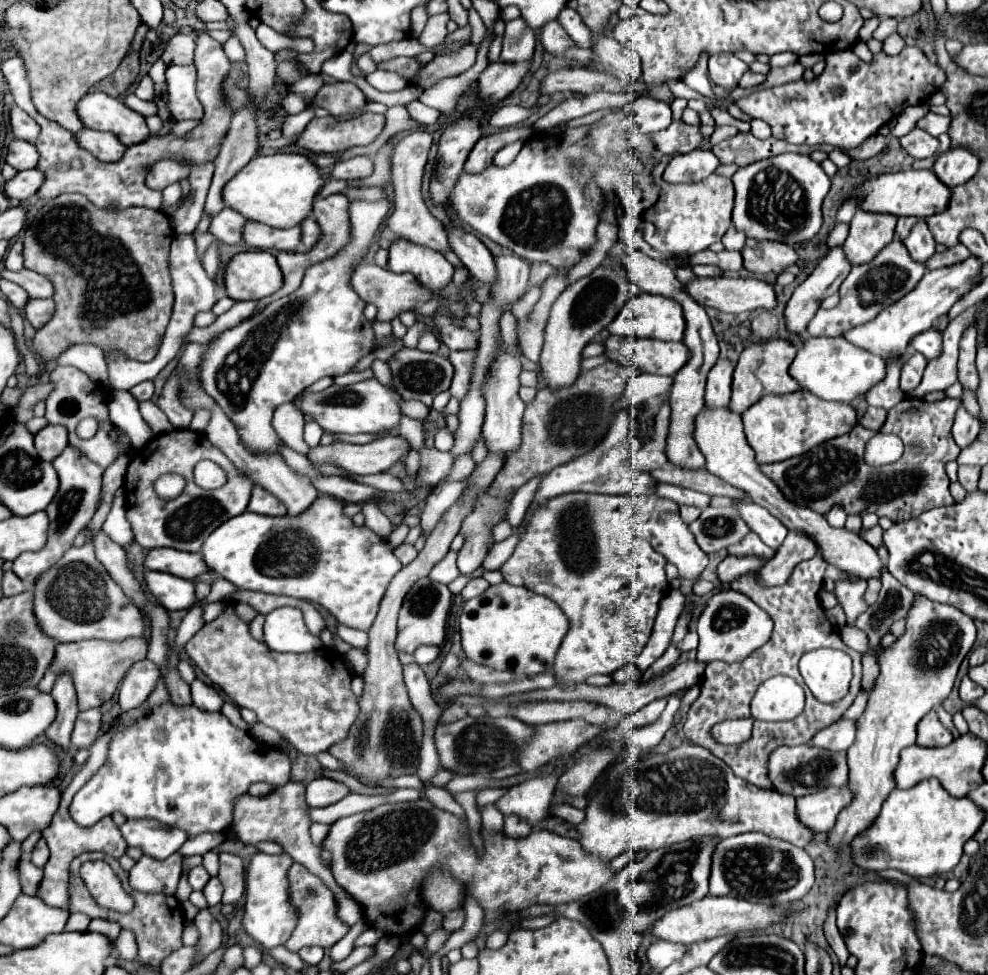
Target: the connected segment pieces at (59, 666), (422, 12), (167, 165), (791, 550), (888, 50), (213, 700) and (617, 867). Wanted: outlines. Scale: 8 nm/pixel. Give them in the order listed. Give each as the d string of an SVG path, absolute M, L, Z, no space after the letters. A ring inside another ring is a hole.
M128 637L126 641L90 639L80 643L58 643L52 669L56 673L62 671L72 673L78 693L78 709L86 711L92 707L100 707L104 701L108 701L118 689L122 677L126 675L126 669L130 669L136 661L144 659L146 651L148 651L148 641L142 637Z
M418 5L414 11L412 11L412 37L418 37L422 33L422 29L426 27L426 21L428 21L428 11L426 11L426 5Z
M160 159L150 167L146 175L146 185L150 189L164 189L166 185L180 181L182 177L188 177L188 173L190 167L184 167L174 159Z
M790 531L782 547L776 551L774 559L770 559L762 569L756 573L756 581L762 587L778 587L790 579L792 569L818 553L816 543L800 531Z
M898 33L890 35L890 37L884 41L884 53L886 53L886 55L898 55L898 53L902 51L902 47L904 47L904 41L902 41L902 37L900 37Z
M200 679L192 681L192 703L202 711L220 711L224 699L218 695L218 691Z
M628 851L620 856L614 858L610 862L610 868L614 872L619 872L622 870L625 866L627 866L631 861L633 861L635 858L635 853L633 851Z

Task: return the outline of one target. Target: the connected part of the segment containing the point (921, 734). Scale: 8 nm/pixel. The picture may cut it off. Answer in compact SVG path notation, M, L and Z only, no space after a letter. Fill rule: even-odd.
M930 711L920 723L918 723L918 745L926 745L926 743L944 743L944 745L950 745L952 743L952 733L950 729L946 729L934 711Z

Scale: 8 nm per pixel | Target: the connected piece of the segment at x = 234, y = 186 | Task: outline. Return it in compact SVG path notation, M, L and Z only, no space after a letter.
M256 155L226 183L222 189L222 199L226 207L238 211L250 221L258 221L276 229L288 229L296 227L312 211L314 197L326 179L328 177L304 155Z

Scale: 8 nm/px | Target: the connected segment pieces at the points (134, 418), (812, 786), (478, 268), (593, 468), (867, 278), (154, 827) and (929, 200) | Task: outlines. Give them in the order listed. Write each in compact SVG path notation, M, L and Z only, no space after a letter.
M114 391L110 395L108 401L108 417L116 417L112 419L112 423L116 423L116 427L128 435L130 443L135 449L146 447L148 441L152 441L154 433L148 427L148 423L144 423L140 411L138 411L138 401L134 401L134 397L126 391Z
M806 745L798 747L778 747L774 753L770 753L768 773L774 789L784 795L802 797L806 793L816 793L826 785L844 785L848 781L848 765L846 765L846 753L830 753L824 749L812 749Z
M450 225L446 229L446 233L448 233L450 249L458 255L458 259L464 263L464 267L470 271L470 275L474 275L480 281L494 283L496 265L494 265L494 257L488 251L488 247L476 235L472 235L456 225Z
M620 411L614 419L614 423L610 425L606 439L602 439L594 449L590 449L590 453L584 453L582 457L576 457L574 461L568 461L566 465L558 465L554 467L540 483L536 497L532 501L532 509L538 509L542 503L546 503L548 499L562 495L562 493L570 493L570 491L584 491L584 493L604 493L604 495L642 495L642 493L652 493L652 487L656 485L656 481L646 475L646 473L638 473L632 467L632 453L640 447L642 441L634 441L632 433L630 433L630 419L632 415L628 411Z
M890 241L890 245L886 245L886 249L882 249L882 253L878 253L878 257L874 257L870 265L852 267L850 275L840 285L840 303L830 311L818 309L814 319L808 323L808 333L812 337L818 337L818 335L838 337L846 329L872 321L884 309L884 305L896 303L898 299L908 295L918 285L924 273L926 273L926 267L918 265L918 261L910 257L902 241Z
M154 819L126 821L122 827L122 837L130 847L142 849L144 855L154 859L166 859L176 853L188 839L182 829L160 825Z
M902 169L896 173L884 173L874 179L868 179L862 187L856 189L854 195L864 197L860 209L874 213L894 213L898 217L914 215L914 217L930 217L934 213L942 213L950 201L950 187L938 181L934 171L916 171Z

